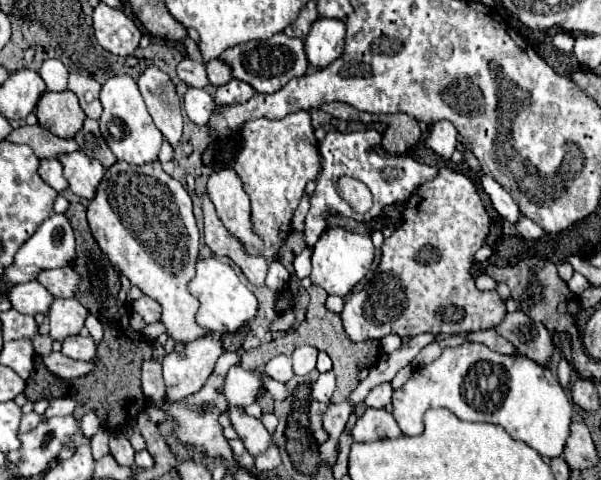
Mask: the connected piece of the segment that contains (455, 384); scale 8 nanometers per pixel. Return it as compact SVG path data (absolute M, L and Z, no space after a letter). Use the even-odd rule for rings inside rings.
M463 343L459 347L445 347L443 353L429 365L417 367L411 379L393 391L393 417L405 435L421 435L423 415L429 409L449 409L461 421L485 421L501 425L513 439L525 441L543 457L559 457L565 449L571 425L571 403L561 389L557 377L543 365L533 363L523 355L501 355L481 343Z

